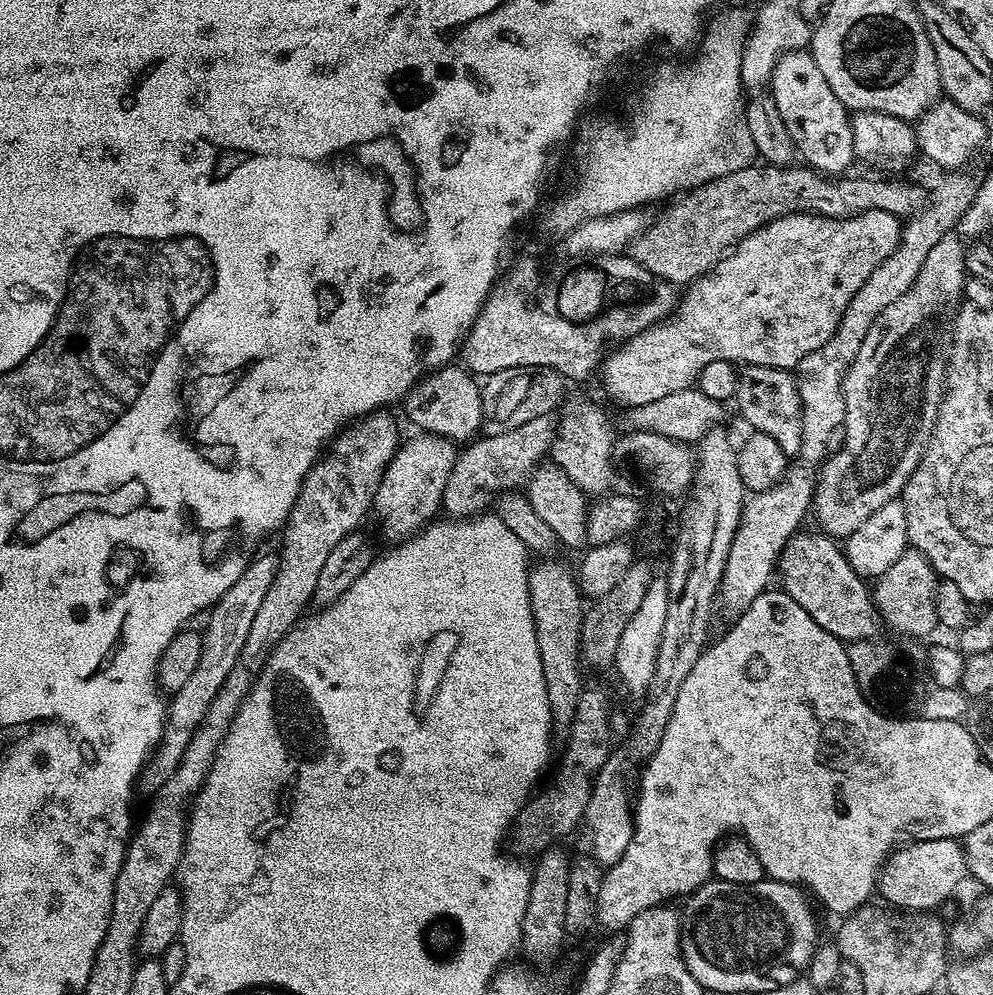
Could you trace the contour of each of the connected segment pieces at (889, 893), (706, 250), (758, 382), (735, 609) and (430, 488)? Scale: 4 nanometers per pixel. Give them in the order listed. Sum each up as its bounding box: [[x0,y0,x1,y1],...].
[[878,840,967,913],[630,166,926,286],[734,365,804,458],[718,463,814,614],[371,435,458,542]]

